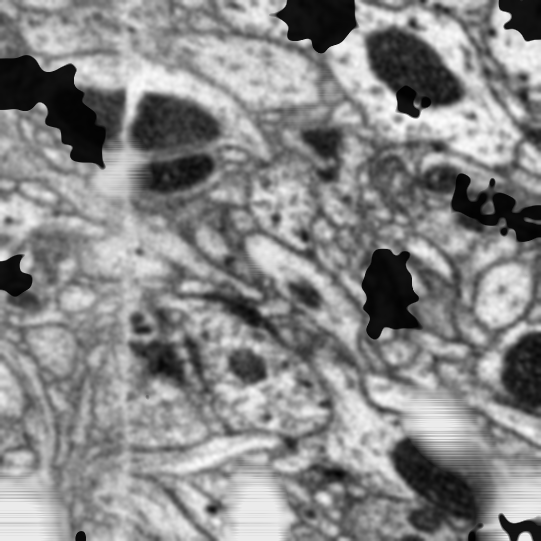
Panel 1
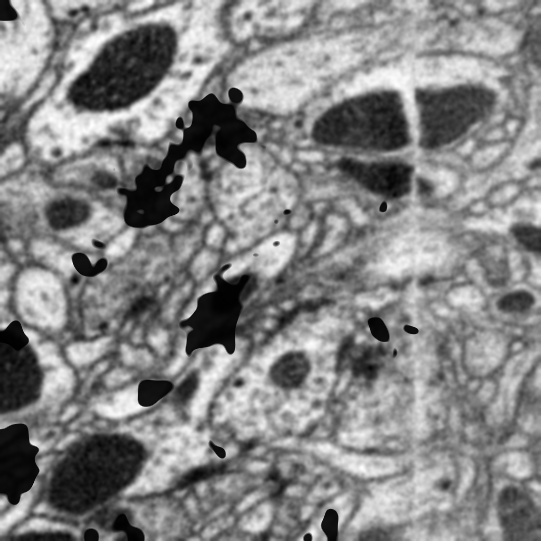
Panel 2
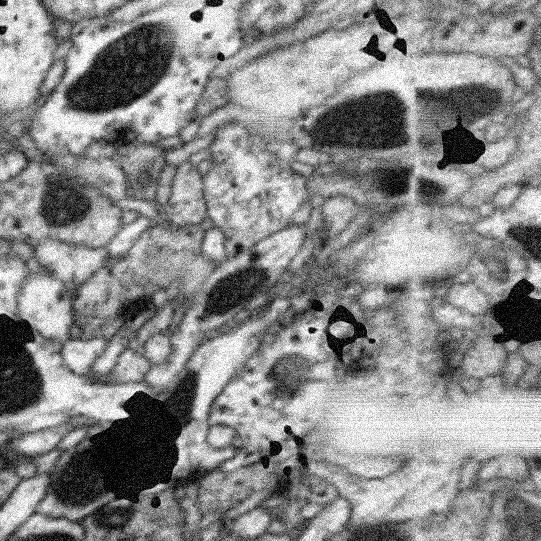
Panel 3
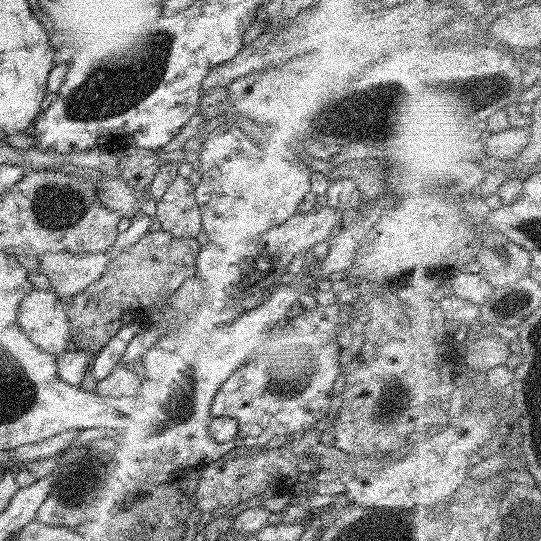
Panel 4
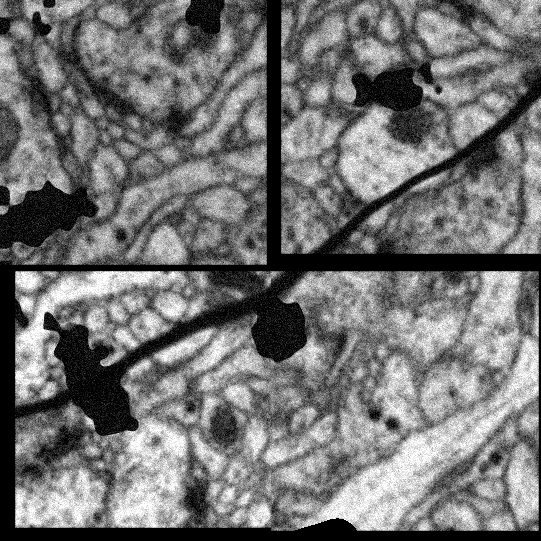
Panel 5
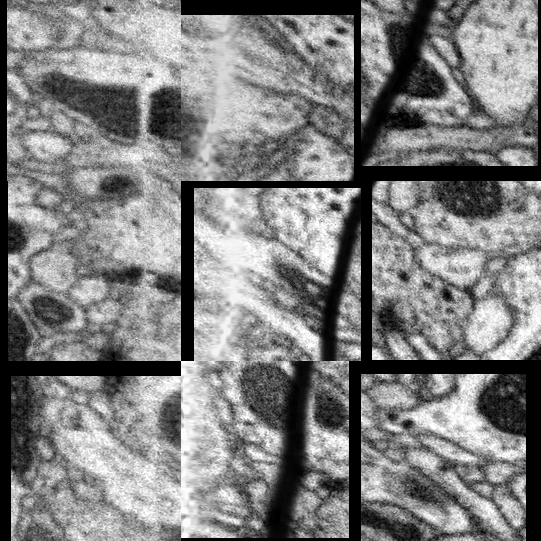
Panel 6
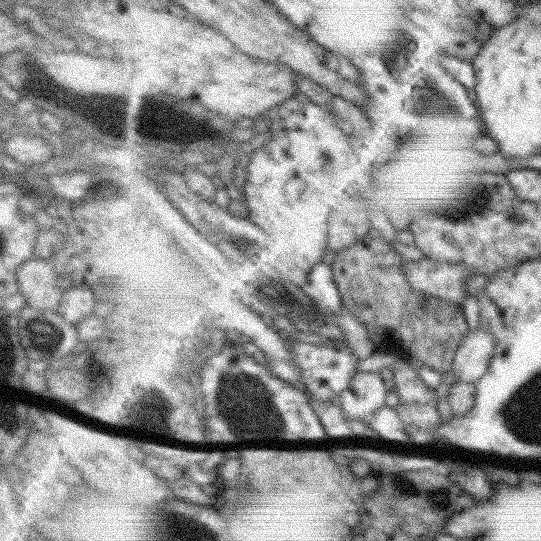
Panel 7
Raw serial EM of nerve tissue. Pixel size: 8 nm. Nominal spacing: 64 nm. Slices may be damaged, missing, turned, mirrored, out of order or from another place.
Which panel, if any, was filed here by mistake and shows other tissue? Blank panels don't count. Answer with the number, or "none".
5

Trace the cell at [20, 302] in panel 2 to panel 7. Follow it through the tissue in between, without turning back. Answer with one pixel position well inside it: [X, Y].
[471, 360]

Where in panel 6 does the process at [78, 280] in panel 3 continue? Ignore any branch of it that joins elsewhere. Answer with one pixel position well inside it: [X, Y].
[464, 266]

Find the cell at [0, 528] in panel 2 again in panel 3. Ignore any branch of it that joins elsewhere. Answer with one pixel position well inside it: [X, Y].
[23, 503]

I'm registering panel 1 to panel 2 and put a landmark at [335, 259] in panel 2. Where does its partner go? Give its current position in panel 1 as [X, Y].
[205, 259]

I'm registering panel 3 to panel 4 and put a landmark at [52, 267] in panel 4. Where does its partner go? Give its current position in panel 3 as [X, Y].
[56, 258]

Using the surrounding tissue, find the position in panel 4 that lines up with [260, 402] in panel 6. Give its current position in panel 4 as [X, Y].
[302, 381]

